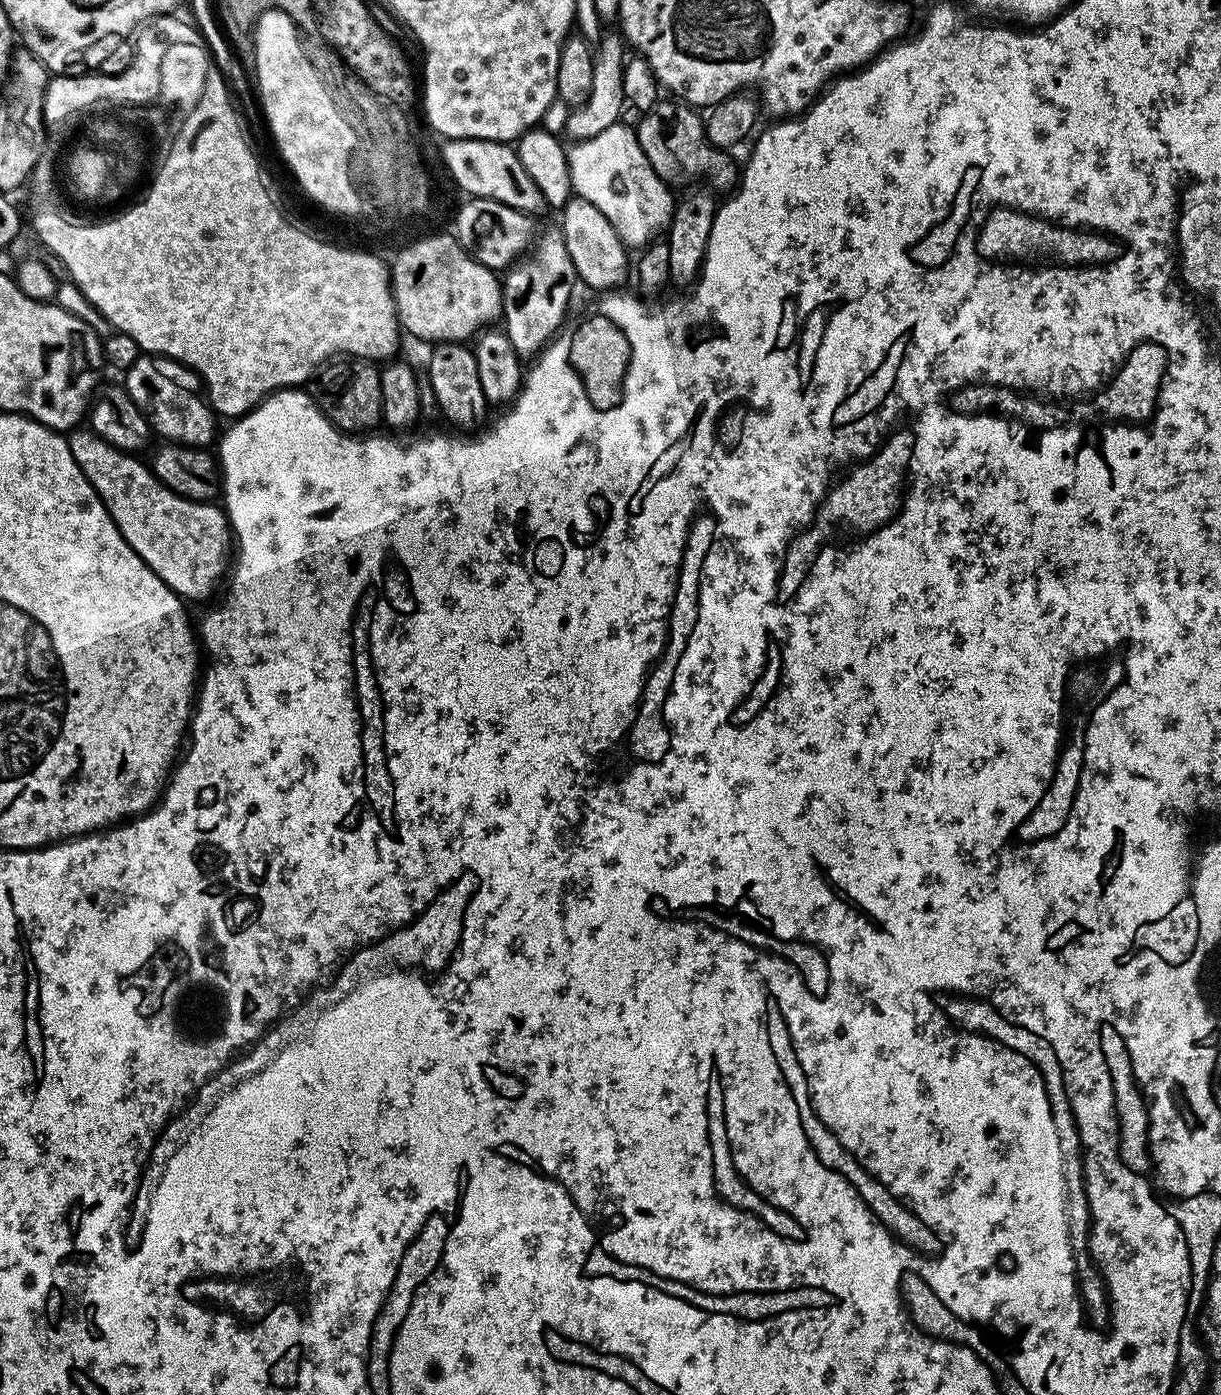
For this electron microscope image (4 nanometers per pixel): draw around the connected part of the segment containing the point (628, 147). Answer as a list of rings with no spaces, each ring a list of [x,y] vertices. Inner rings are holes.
[[[619,122],[589,140],[575,141],[567,149],[572,191],[586,202],[594,202],[614,226],[629,249],[640,250],[665,231],[672,222],[673,189],[650,166],[636,137],[635,127]]]

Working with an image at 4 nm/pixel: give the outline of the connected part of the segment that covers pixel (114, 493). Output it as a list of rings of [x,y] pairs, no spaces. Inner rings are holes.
[[[73,431],[67,437],[70,454],[74,454],[74,462],[78,462],[82,474],[86,474],[86,478],[100,495],[100,500],[116,523],[116,529],[122,534],[122,538],[126,538],[134,554],[138,554],[138,558],[142,558],[142,562],[146,562],[146,566],[150,566],[150,570],[154,570],[154,574],[158,574],[158,578],[162,578],[162,582],[166,582],[166,586],[170,586],[170,590],[174,590],[185,601],[204,600],[216,587],[219,589],[222,581],[229,575],[230,561],[234,556],[232,527],[228,525],[228,513],[223,507],[216,502],[187,500],[184,496],[174,494],[153,474],[145,461],[143,464],[135,455],[119,452],[96,432],[80,431]]]

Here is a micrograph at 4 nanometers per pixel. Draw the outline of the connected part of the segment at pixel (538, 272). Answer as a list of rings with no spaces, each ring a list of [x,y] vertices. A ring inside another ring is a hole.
[[[552,226],[544,233],[535,237],[530,251],[523,258],[516,260],[502,276],[502,331],[508,336],[514,350],[521,358],[535,358],[544,351],[557,335],[565,327],[564,315],[569,315],[570,290],[577,280],[574,270],[574,262],[570,262],[570,254],[566,254],[566,242],[564,234],[559,227]]]

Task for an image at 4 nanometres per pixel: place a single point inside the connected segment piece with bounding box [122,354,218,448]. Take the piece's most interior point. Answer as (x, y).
(178, 413)

